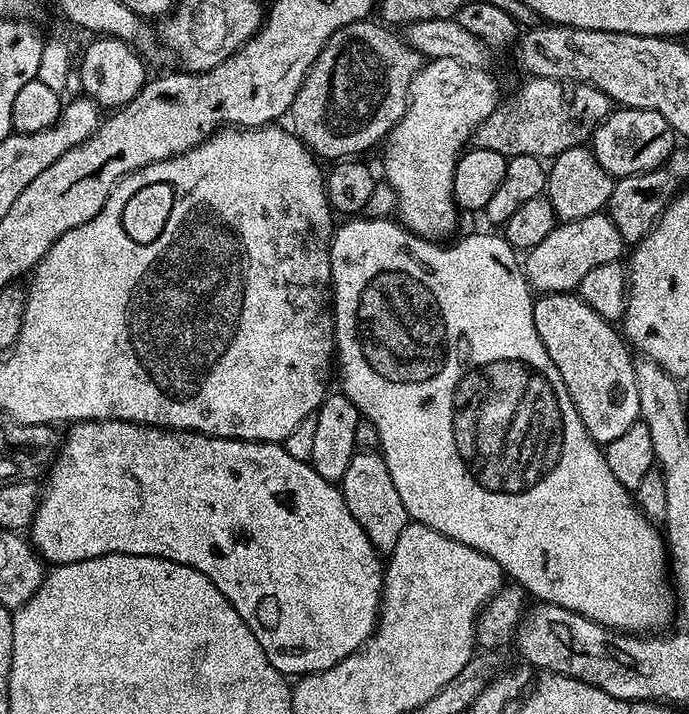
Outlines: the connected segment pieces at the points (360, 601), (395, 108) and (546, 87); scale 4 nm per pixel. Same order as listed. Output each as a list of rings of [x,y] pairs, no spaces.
[[[81,420],[73,423],[69,428],[72,429],[68,433],[66,431],[63,433],[58,455],[50,465],[50,471],[47,473],[47,476],[49,475],[48,489],[45,487],[41,491],[40,505],[36,507],[36,513],[30,525],[30,533],[32,532],[30,543],[40,553],[41,560],[55,566],[69,564],[70,562],[82,562],[83,560],[117,552],[118,554],[130,554],[131,556],[157,556],[158,558],[166,558],[170,562],[188,564],[194,570],[206,574],[206,578],[210,578],[210,582],[214,582],[214,586],[218,586],[218,590],[222,590],[222,594],[234,606],[234,610],[238,610],[238,614],[246,622],[246,626],[250,626],[254,638],[258,638],[258,642],[262,646],[266,658],[274,666],[274,670],[284,673],[285,677],[288,678],[299,678],[308,675],[309,672],[326,670],[330,666],[342,662],[342,658],[357,652],[372,637],[373,632],[376,630],[376,622],[380,619],[380,598],[384,595],[385,561],[382,559],[381,553],[377,552],[376,547],[370,542],[366,530],[362,530],[362,526],[358,526],[358,518],[354,518],[354,514],[350,514],[350,506],[346,506],[344,495],[340,493],[339,487],[333,481],[324,480],[322,474],[318,474],[318,470],[314,470],[308,460],[294,458],[294,454],[287,452],[279,443],[266,444],[262,440],[234,440],[231,436],[209,436],[203,432],[155,428],[149,424],[131,424],[125,420]]]
[[[369,18],[350,26],[342,26],[324,43],[324,48],[306,74],[302,86],[292,103],[291,131],[295,132],[317,157],[329,156],[329,161],[356,158],[367,148],[381,143],[391,132],[408,108],[408,91],[417,70],[422,67],[422,57],[414,51],[403,35],[396,36],[391,27]]]
[[[532,76],[517,90],[516,96],[503,101],[486,122],[478,126],[473,134],[471,143],[478,148],[498,150],[498,154],[507,156],[538,156],[551,158],[562,154],[562,150],[581,147],[585,142],[591,141],[595,132],[608,113],[613,111],[614,102],[602,90],[592,88],[589,84],[574,82],[573,80],[551,80],[541,76]]]

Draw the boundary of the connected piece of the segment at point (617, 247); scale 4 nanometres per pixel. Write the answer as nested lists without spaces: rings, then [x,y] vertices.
[[[595,212],[594,215],[581,220],[557,223],[556,228],[550,230],[550,234],[542,238],[542,242],[538,242],[538,246],[528,249],[522,260],[524,277],[527,278],[529,285],[540,294],[572,292],[579,289],[582,278],[586,278],[590,270],[595,270],[597,266],[603,266],[606,262],[620,260],[624,251],[626,252],[626,245],[622,234],[618,232],[618,226],[614,226],[612,219],[604,212]]]

